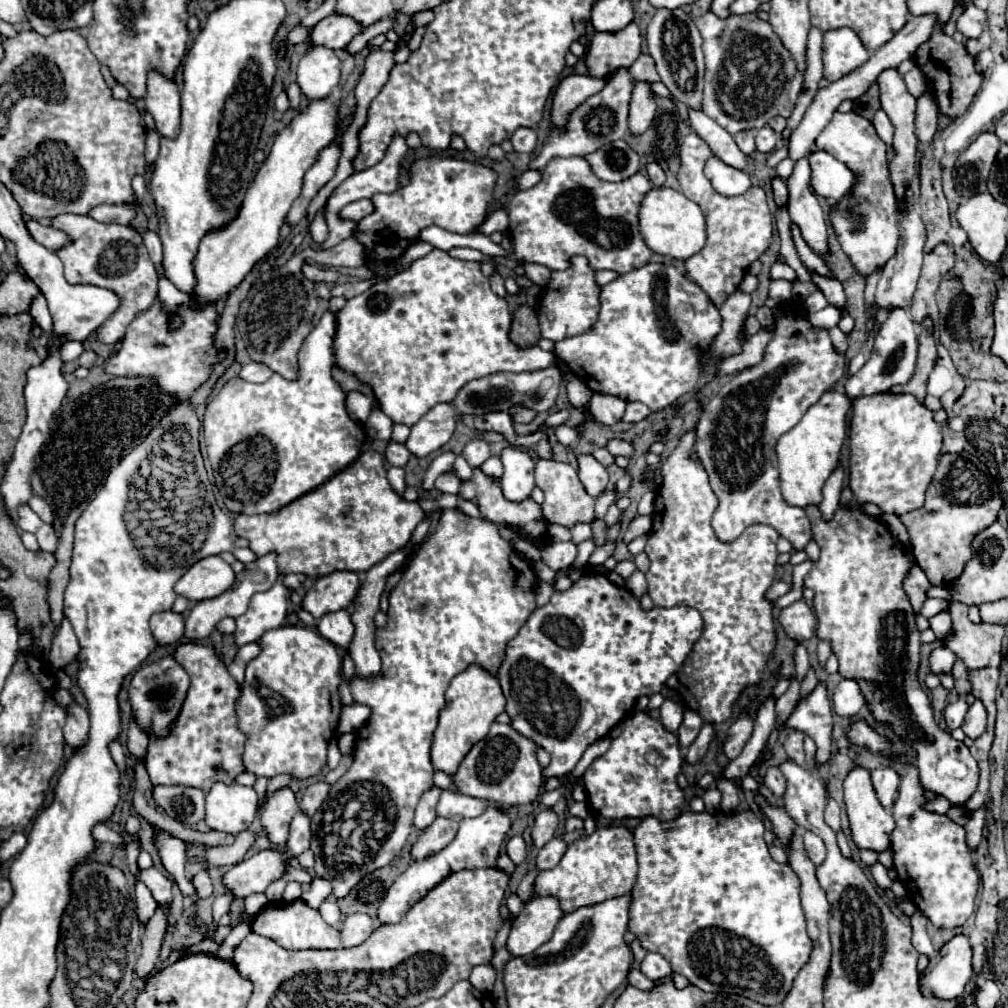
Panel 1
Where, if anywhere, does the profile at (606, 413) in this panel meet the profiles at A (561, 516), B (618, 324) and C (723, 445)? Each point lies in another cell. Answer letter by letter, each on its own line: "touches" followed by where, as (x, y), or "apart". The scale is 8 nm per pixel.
A: apart
B: touches (612, 395)
C: apart

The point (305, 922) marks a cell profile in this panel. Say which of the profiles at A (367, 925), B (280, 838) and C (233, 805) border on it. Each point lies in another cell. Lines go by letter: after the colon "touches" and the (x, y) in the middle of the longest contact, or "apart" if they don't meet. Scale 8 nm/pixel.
A: touches (340, 937)
B: apart
C: apart

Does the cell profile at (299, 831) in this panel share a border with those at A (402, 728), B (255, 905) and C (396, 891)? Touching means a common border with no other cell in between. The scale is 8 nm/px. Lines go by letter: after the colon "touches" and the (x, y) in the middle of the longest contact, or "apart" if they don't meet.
A: touches (311, 831)
B: apart
C: apart

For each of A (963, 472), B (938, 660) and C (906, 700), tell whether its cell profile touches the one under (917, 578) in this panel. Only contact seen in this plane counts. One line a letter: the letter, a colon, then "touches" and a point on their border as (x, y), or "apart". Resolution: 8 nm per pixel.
A: touches (924, 573)
B: apart
C: touches (906, 592)

